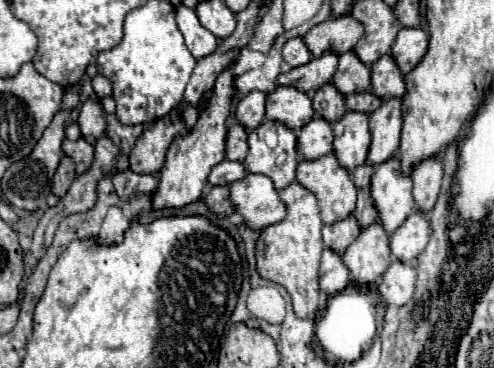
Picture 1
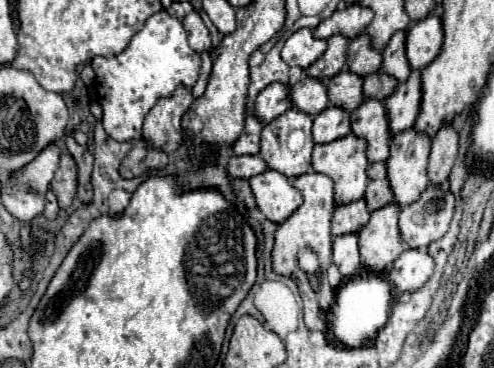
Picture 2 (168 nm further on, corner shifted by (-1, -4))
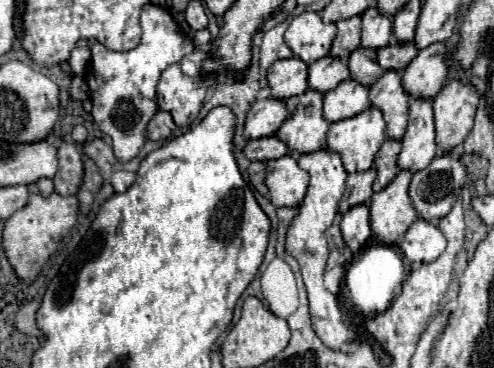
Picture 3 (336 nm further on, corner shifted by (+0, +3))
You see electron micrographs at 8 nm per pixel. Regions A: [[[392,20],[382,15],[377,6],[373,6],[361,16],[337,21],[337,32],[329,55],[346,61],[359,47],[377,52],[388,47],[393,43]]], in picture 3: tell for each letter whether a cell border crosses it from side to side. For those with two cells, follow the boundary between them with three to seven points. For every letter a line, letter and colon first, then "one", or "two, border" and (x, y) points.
A: two, border (361, 16), (360, 31), (359, 46)

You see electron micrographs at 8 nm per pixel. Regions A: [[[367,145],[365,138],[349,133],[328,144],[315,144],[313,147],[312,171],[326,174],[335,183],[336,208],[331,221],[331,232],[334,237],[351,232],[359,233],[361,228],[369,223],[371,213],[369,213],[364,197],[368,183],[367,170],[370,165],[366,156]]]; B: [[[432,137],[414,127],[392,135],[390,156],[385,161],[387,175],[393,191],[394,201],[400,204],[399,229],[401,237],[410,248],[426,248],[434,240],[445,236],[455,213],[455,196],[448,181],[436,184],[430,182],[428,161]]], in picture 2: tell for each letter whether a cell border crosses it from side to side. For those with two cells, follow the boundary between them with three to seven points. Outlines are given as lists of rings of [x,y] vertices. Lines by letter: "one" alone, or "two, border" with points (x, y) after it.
A: two, border (363, 197), (361, 196), (347, 203), (336, 205)
B: two, border (430, 182), (420, 192), (417, 199), (401, 207)

